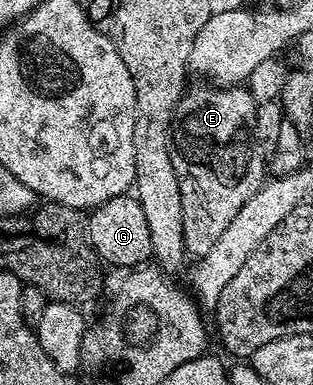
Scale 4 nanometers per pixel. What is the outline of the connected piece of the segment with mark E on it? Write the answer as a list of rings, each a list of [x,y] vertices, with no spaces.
[[[243,85],[206,86],[184,90],[171,119],[171,160],[181,185],[183,236],[191,257],[201,257],[217,245],[217,237],[229,229],[229,221],[241,213],[241,205],[245,205],[265,182],[265,159],[253,134],[257,102],[251,91]]]

